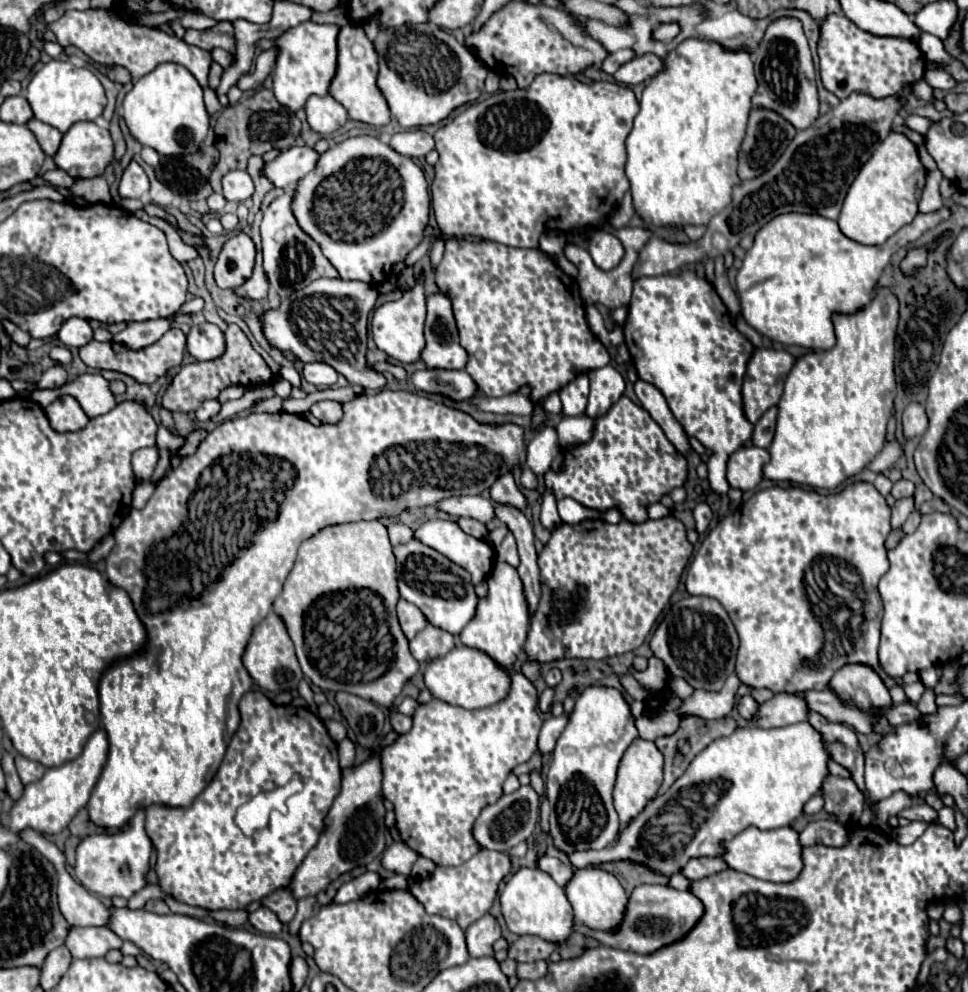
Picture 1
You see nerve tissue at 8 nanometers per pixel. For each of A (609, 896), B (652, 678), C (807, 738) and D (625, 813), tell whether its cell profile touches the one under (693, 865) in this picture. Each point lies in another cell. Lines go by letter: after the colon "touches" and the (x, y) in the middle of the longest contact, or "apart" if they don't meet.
A: apart
B: apart
C: touches (696, 857)
D: apart

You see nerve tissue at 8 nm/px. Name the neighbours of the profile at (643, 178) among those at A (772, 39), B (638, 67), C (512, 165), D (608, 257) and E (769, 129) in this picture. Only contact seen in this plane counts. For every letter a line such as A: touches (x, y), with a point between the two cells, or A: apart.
A: touches (755, 79)
B: touches (657, 72)
C: touches (626, 149)
D: apart
E: touches (740, 145)

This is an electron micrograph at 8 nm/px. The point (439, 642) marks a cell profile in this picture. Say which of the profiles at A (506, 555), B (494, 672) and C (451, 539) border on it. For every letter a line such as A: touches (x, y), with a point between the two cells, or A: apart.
A: apart
B: touches (444, 655)
C: apart

